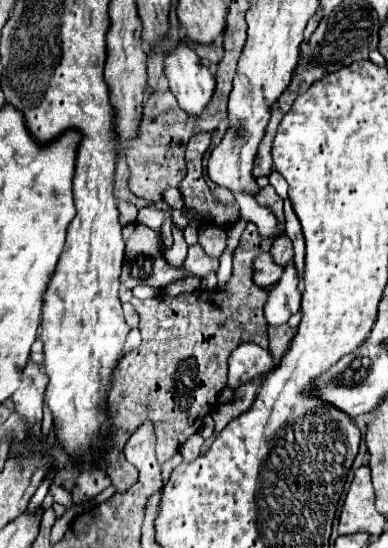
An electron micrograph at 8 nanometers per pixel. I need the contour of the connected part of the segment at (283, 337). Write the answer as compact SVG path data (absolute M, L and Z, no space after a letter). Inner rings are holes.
M282 324L282 326L270 326L268 328L268 338L270 338L270 352L274 356L274 366L276 368L282 360L282 354L284 350L290 346L292 338L294 338L294 330L288 326L288 324Z

